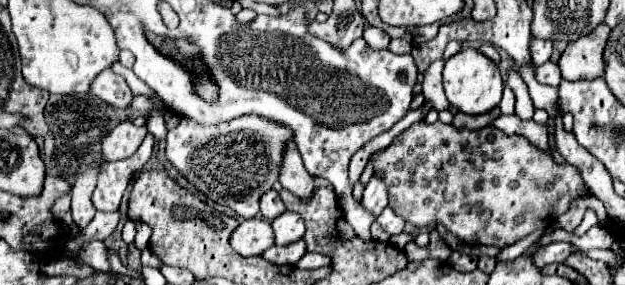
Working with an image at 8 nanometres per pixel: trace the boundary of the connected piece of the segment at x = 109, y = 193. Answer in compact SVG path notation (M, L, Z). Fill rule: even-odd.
M148 133L139 150L131 158L123 158L119 162L107 162L101 166L99 182L93 192L93 206L101 212L115 212L119 210L123 192L131 180L133 170L139 170L145 166L145 162L151 158L153 152L153 136Z

